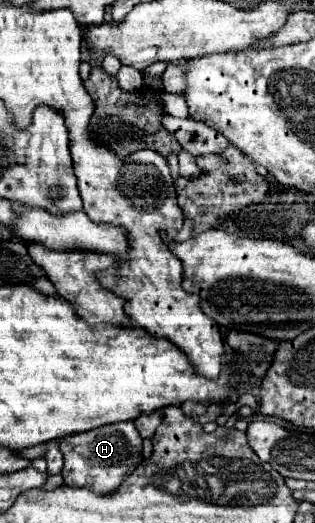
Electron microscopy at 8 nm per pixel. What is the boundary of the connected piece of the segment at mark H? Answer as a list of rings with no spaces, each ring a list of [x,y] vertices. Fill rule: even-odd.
[[[130,420],[64,436],[60,438],[60,450],[64,454],[64,484],[84,486],[100,494],[114,492],[120,482],[136,470],[138,462],[142,462],[142,438]]]

